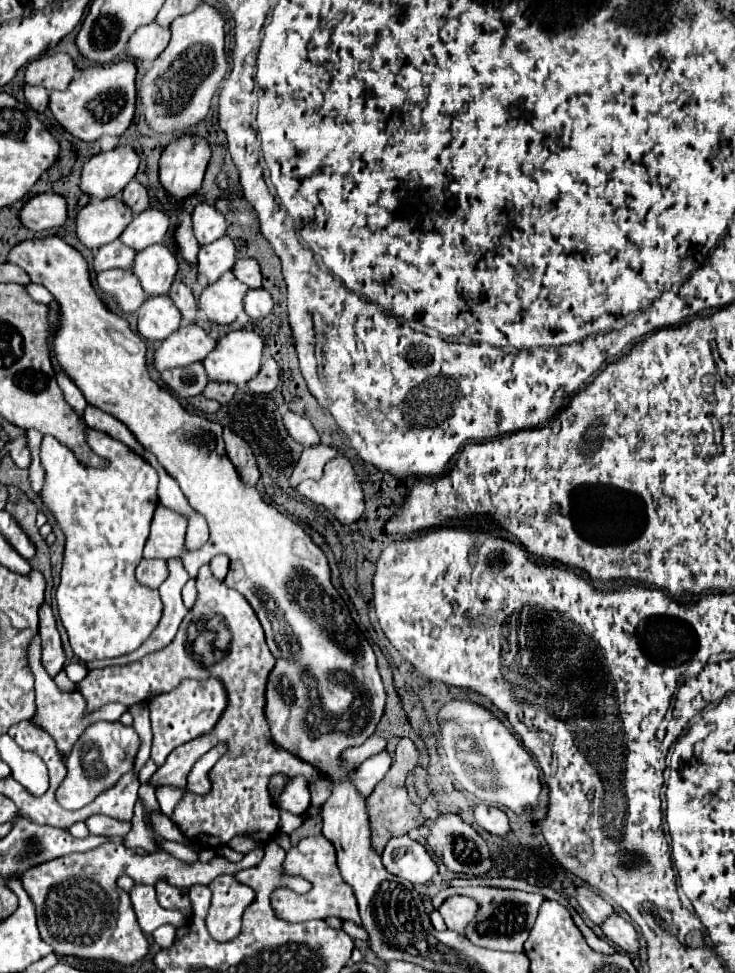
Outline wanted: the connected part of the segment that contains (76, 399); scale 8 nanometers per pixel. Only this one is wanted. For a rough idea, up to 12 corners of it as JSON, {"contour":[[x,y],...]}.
{"contour":[[56,372],[66,404],[84,418],[86,400],[66,374]]}

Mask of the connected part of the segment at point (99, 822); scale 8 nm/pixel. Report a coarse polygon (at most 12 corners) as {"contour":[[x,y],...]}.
{"contour":[[90,816],[90,834],[120,836],[130,830],[130,822],[108,816]]}

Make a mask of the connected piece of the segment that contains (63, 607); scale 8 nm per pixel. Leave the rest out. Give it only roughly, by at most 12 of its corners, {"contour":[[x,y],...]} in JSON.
{"contour":[[86,428],[108,468],[44,436],[42,504],[66,536],[58,614],[82,662],[144,644],[134,576],[158,474]]}

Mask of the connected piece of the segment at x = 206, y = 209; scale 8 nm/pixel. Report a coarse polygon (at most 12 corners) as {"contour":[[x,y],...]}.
{"contour":[[198,204],[192,228],[204,246],[224,236],[226,220],[214,206]]}

